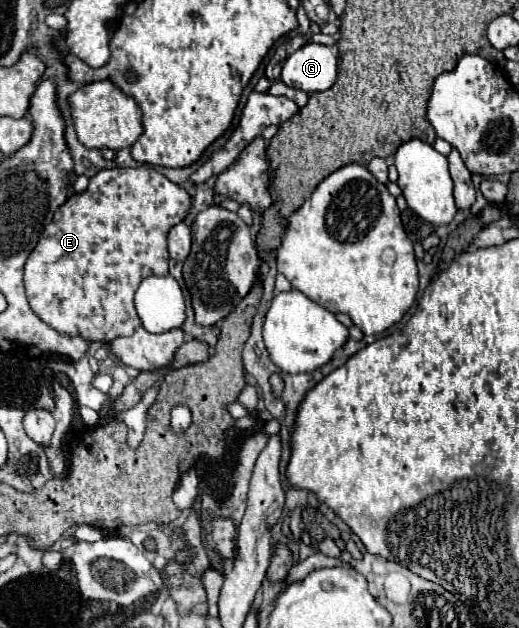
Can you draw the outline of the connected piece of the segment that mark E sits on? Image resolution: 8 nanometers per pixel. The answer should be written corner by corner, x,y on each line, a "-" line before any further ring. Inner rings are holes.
153,166
105,168
99,170
87,190
73,194
55,210
53,222
41,234
35,250
25,264
25,290
31,310
53,330
69,336
81,336
89,342
111,342
119,336
131,336
139,328
133,296
143,276
167,276
167,232
185,220
193,198
185,188
171,182

